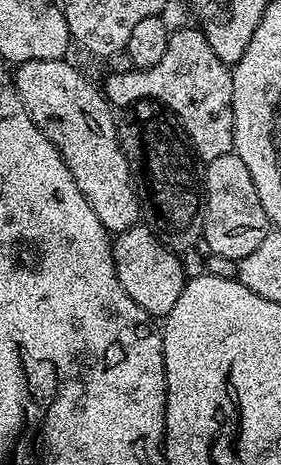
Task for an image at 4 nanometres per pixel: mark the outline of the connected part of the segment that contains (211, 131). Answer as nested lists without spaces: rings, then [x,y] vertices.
[[[189,25],[179,31],[171,31],[170,40],[168,41],[168,49],[164,49],[164,57],[160,57],[160,61],[156,61],[156,65],[135,69],[129,71],[128,73],[124,73],[123,75],[107,74],[105,76],[106,87],[104,86],[104,94],[106,96],[106,102],[114,109],[119,109],[118,107],[126,107],[122,109],[130,109],[133,108],[139,101],[150,101],[146,99],[155,99],[155,101],[158,102],[155,104],[161,105],[167,111],[171,111],[171,113],[178,118],[179,123],[181,123],[183,129],[186,130],[186,137],[190,141],[190,146],[194,148],[195,156],[197,156],[199,160],[209,161],[215,159],[216,157],[224,157],[225,155],[231,154],[234,149],[234,122],[232,121],[232,71],[224,61],[220,61],[220,57],[216,57],[216,53],[213,51],[212,45],[208,45],[208,37],[206,36],[205,30],[198,28],[197,31],[195,27],[196,26],[194,25]]]

